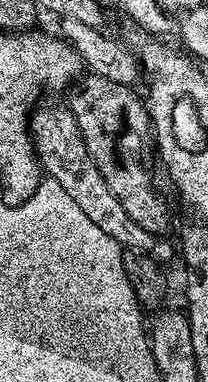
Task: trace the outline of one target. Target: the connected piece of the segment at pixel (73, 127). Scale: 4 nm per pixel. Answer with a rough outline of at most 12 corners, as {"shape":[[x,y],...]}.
{"shape":[[67,105],[30,118],[39,169],[125,251],[170,257],[126,216]]}

